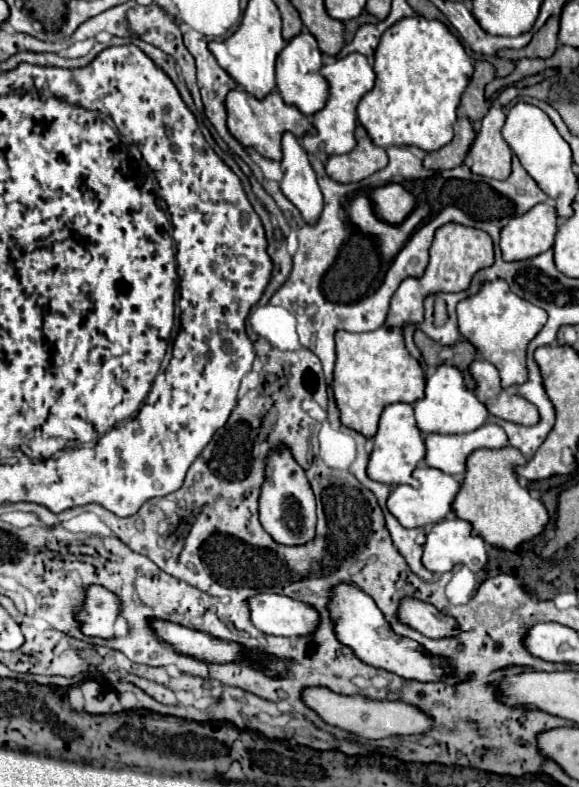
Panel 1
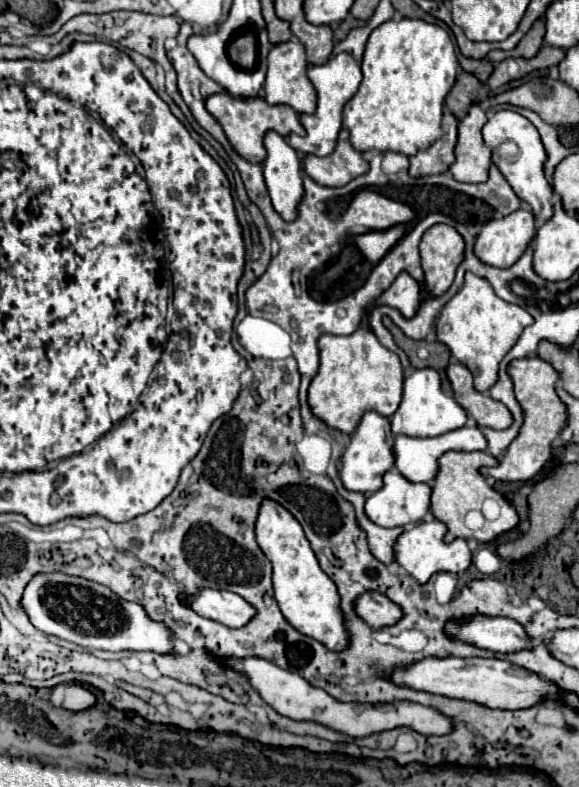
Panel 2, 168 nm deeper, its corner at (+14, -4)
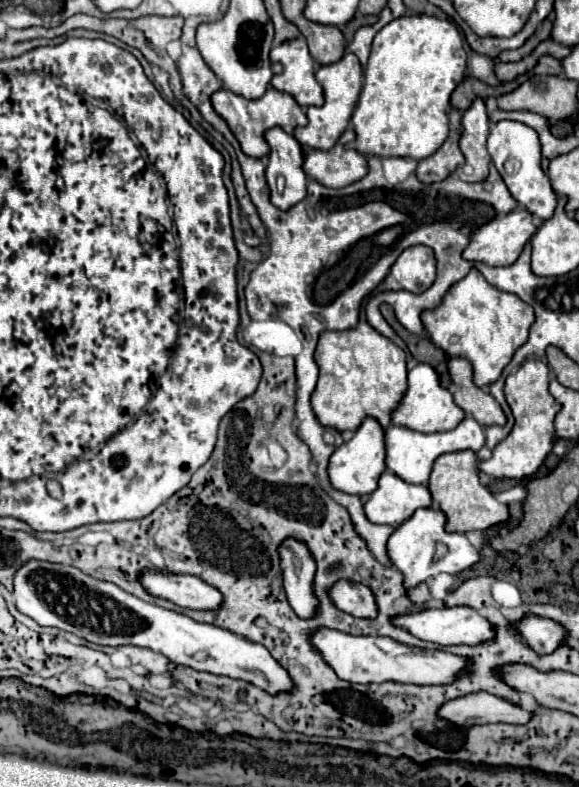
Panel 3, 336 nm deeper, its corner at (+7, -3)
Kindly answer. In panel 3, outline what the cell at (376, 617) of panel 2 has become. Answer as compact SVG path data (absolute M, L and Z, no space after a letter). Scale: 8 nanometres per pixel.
M339 580L331 590L331 600L333 604L337 604L339 610L355 618L373 620L377 618L377 612L379 612L375 594L367 586L353 584L351 580Z

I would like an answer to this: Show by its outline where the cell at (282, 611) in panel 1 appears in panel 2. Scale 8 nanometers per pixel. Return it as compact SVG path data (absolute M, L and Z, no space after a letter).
M198 589L194 595L180 593L178 599L198 615L214 619L226 627L244 627L256 613L256 609L240 595L224 589Z

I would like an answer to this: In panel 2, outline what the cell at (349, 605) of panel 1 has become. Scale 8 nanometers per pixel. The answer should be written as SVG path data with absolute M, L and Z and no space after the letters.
M264 501L256 521L256 541L274 567L274 597L284 619L300 633L324 643L332 651L348 647L348 631L338 607L338 591L334 581L320 569L318 559L300 527L300 523L278 503Z

